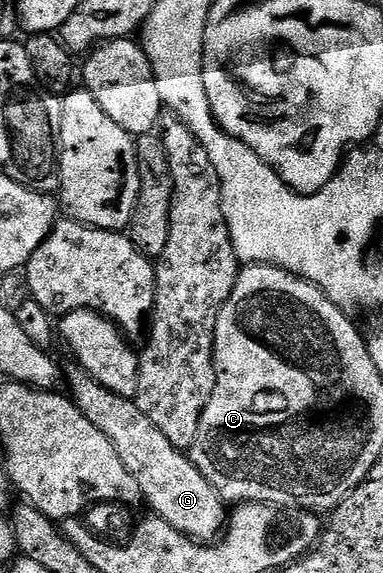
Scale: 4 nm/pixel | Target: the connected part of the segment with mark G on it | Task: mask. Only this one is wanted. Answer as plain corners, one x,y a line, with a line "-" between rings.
71,364
68,370
66,367
65,386
66,382
75,407
83,413
85,420
89,420
89,424
93,424
93,428
97,428
97,432
105,432
105,440
109,440
117,456
121,456
121,464
125,464
139,486
142,501
151,505
150,513
164,518
188,538
203,544
214,541
226,527
227,506
201,476
190,457
169,444
163,433
157,432
157,424
153,424
153,420
149,420
149,416
145,416
132,399
114,394
82,366

